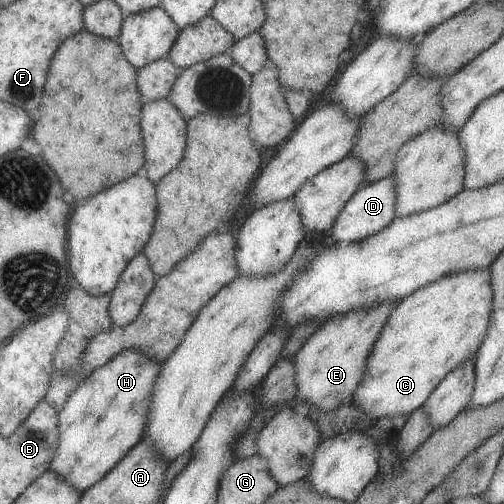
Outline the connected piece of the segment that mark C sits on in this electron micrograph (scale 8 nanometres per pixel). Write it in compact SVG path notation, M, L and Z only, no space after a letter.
M490 267L454 272L396 304L370 350L364 378L351 403L368 418L407 415L424 405L440 382L464 360L478 355L492 308Z

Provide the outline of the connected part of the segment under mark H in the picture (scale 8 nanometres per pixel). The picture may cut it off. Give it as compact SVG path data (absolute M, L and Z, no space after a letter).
M124 350L87 376L58 412L58 448L54 452L48 470L70 482L70 486L81 495L96 482L100 482L142 441L144 436L142 432L146 430L146 412L150 408L152 388L154 380L160 374L160 368L162 368L160 362L146 358L146 354L142 354L140 350Z

